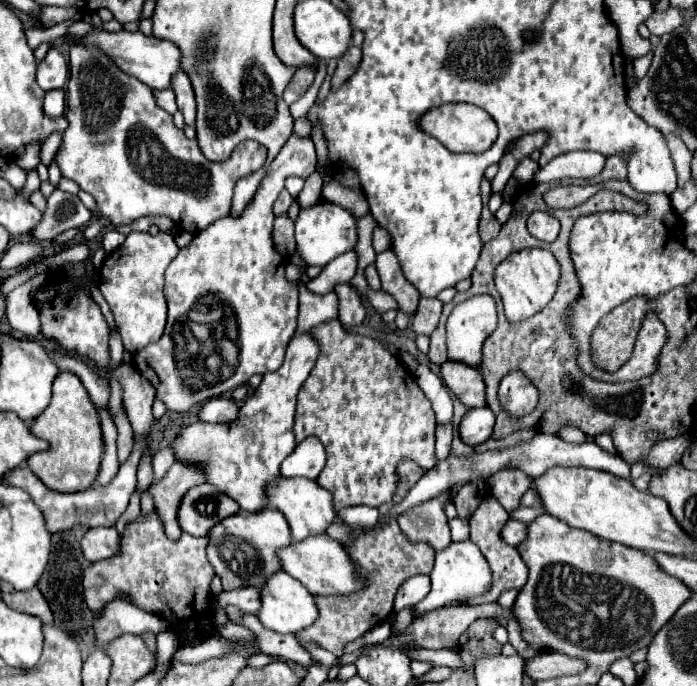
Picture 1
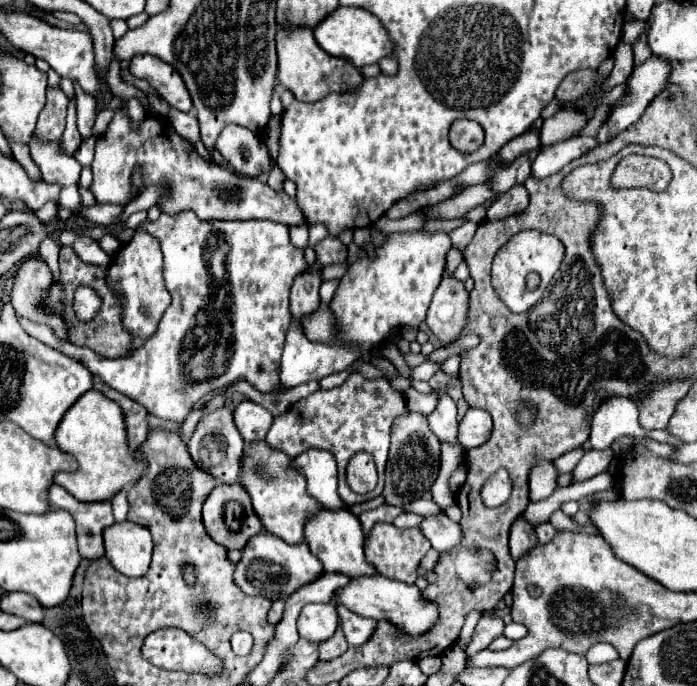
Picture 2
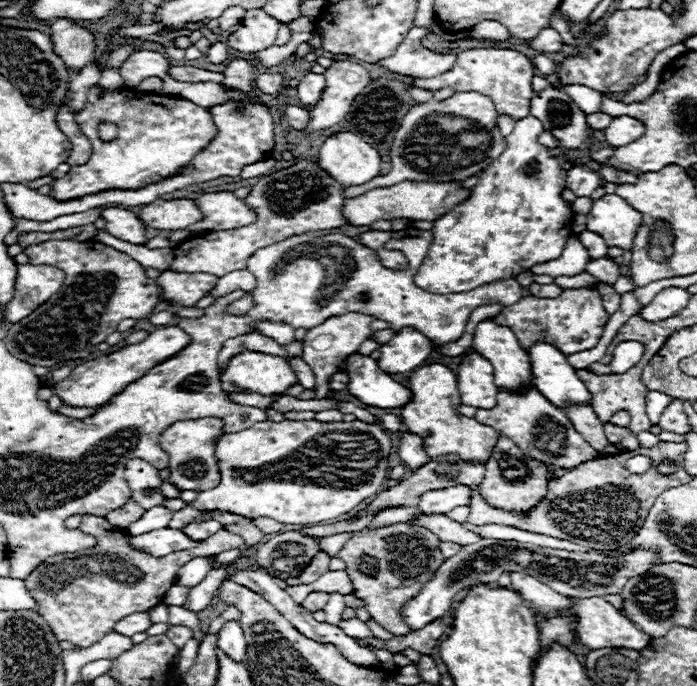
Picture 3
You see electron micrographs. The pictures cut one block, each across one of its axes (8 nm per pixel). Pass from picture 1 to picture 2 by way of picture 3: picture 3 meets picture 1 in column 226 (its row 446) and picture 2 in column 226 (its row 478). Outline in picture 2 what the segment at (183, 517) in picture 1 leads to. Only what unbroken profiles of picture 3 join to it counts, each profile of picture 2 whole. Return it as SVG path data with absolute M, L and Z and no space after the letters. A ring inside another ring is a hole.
M240 482L220 484L218 488L214 488L212 494L204 502L202 518L204 518L204 526L210 534L210 538L228 550L242 550L244 544L248 544L248 540L252 536L264 532L264 524L260 524L260 518L256 516L254 508L252 508L250 496Z

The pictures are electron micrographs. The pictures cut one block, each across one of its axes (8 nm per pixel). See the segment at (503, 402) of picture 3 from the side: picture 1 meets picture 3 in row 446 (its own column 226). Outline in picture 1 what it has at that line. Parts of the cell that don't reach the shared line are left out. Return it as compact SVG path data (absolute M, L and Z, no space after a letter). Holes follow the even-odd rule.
M264 510L256 514L236 514L222 520L210 532L208 560L222 580L222 590L236 590L242 586L262 588L268 576L282 570L278 550L292 544L292 534L286 518L278 510Z

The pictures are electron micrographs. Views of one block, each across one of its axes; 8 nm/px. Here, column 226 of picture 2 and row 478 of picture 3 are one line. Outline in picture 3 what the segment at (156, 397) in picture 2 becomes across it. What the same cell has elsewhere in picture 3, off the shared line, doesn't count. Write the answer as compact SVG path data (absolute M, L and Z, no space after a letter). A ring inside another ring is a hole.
M282 420L282 422L258 422L252 428L224 434L220 444L216 444L216 460L220 464L220 484L216 488L198 492L198 498L192 502L198 510L224 510L244 518L268 516L282 524L316 524L350 512L362 500L379 492L388 475L388 456L392 452L392 440L380 424L366 424L360 420L354 422L316 422L316 420ZM330 432L348 434L350 442L338 444L336 450L320 448L318 438Z

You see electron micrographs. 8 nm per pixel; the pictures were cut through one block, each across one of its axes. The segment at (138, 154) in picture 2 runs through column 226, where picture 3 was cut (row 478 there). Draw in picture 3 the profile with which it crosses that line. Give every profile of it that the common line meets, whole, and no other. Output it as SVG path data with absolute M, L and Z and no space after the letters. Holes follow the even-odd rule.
M198 418L198 420L184 420L168 426L160 436L160 448L170 456L170 482L178 490L210 490L218 486L220 470L214 458L216 442L214 438L222 436L222 418Z

